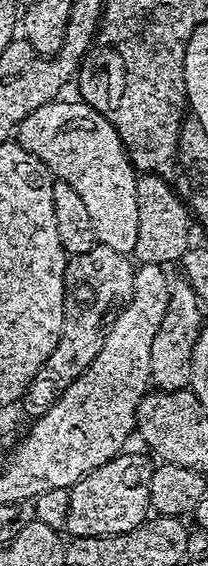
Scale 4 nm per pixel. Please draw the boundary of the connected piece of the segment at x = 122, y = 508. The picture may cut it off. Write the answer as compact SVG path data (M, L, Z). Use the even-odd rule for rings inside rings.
M144 451L141 452L122 452L111 458L111 462L91 470L91 474L69 489L71 510L67 512L65 532L70 537L127 534L127 530L135 530L145 521L151 512L149 491L155 464Z

